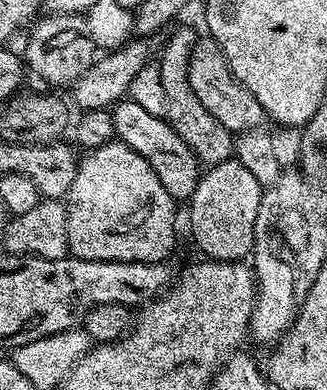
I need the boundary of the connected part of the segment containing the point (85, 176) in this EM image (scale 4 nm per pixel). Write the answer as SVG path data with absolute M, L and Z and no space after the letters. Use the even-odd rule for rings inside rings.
M117 139L110 141L104 147L96 147L89 150L85 154L86 157L77 162L74 181L70 185L70 191L64 198L66 207L66 218L68 219L68 253L71 257L79 257L80 259L88 259L89 261L139 261L140 263L156 263L157 261L165 262L166 256L174 249L174 205L176 198L168 195L168 191L164 191L164 183L160 183L160 179L156 175L156 171L148 163L148 159L144 159L144 155L140 155L136 151L132 151L132 147L128 147L123 141Z

